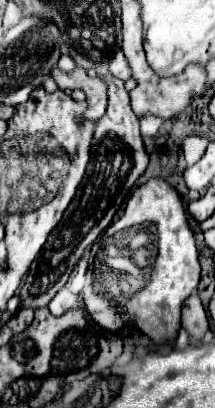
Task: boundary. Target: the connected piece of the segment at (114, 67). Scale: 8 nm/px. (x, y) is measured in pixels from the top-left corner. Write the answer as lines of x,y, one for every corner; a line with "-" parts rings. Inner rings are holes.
116,53
114,55
114,59
110,61
110,73
114,75
114,77
118,77
118,79
122,79
122,81
128,81
130,77
132,77
132,73
130,73
130,69
128,69
128,61
126,61
126,57
122,55
122,53

